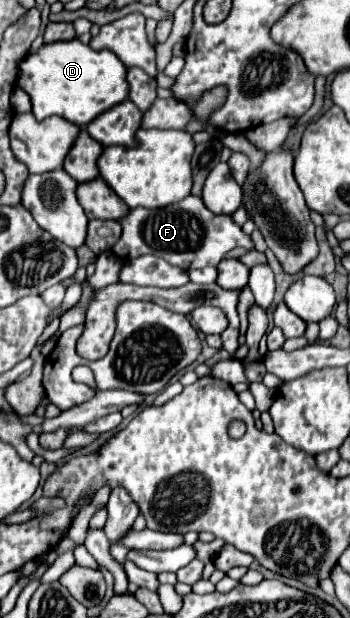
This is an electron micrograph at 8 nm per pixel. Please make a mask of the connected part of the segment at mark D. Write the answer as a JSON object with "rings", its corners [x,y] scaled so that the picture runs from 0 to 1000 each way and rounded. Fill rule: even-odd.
{"rings":[[[223,61],[194,68],[120,71],[103,84],[80,84],[57,97],[46,139],[63,142],[91,165],[91,184],[103,194],[137,188],[177,188],[183,194],[246,204],[286,181],[354,165],[366,159],[360,110],[309,81],[263,81]]]}

